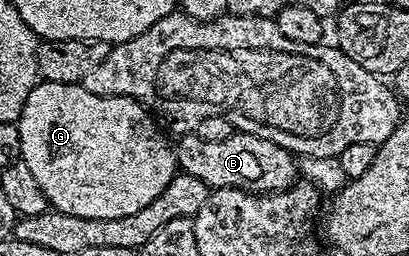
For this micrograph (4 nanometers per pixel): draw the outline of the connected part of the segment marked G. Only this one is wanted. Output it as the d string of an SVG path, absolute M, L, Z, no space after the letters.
M43 80L36 84L35 89L29 94L17 123L21 130L21 159L25 162L25 166L29 166L33 178L37 178L37 186L41 186L48 205L56 212L77 214L77 218L109 218L110 220L125 218L125 214L137 214L137 210L145 210L145 206L156 200L161 190L165 190L165 186L169 186L169 182L177 175L172 141L170 139L167 141L163 137L164 129L157 123L156 117L142 104L138 104L128 96L98 96L89 94L89 90L85 90L82 84L62 84Z

